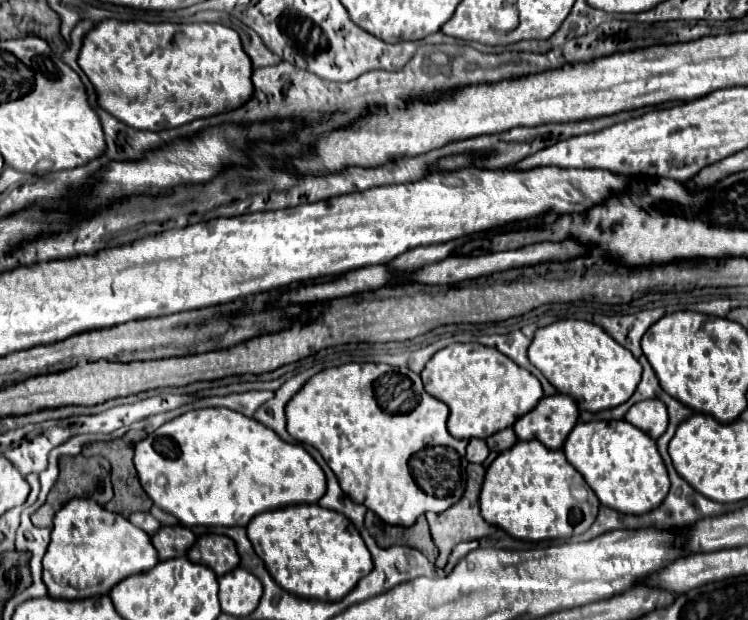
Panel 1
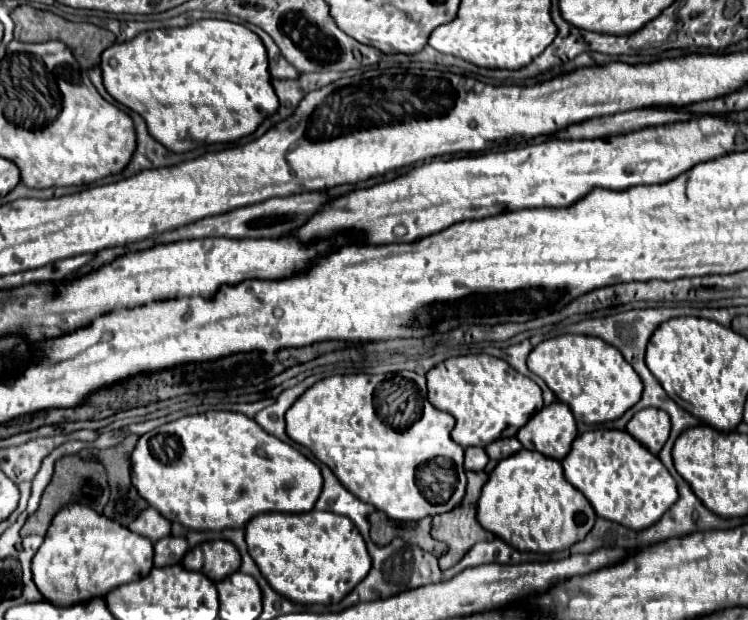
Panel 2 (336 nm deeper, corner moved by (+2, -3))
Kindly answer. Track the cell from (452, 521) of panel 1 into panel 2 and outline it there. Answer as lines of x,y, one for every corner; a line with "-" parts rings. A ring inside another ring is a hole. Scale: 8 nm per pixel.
467,471
467,493
461,501
461,505
457,505
457,509
449,511
449,513
443,513
443,515
437,515
433,517
433,525
431,525
431,537
437,539
437,541
445,541
449,545
449,551
439,559
439,567
445,571
453,565
457,565
457,561
461,561
461,557
479,541
491,541
495,535
487,529
483,529
477,521
477,499
481,495
481,487
485,485
487,481
487,475
481,471
481,473
471,473

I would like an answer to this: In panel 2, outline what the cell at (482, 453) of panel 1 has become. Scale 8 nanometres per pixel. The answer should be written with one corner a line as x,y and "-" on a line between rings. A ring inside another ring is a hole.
467,447
465,449
465,467
469,471
483,471
489,457
483,447

